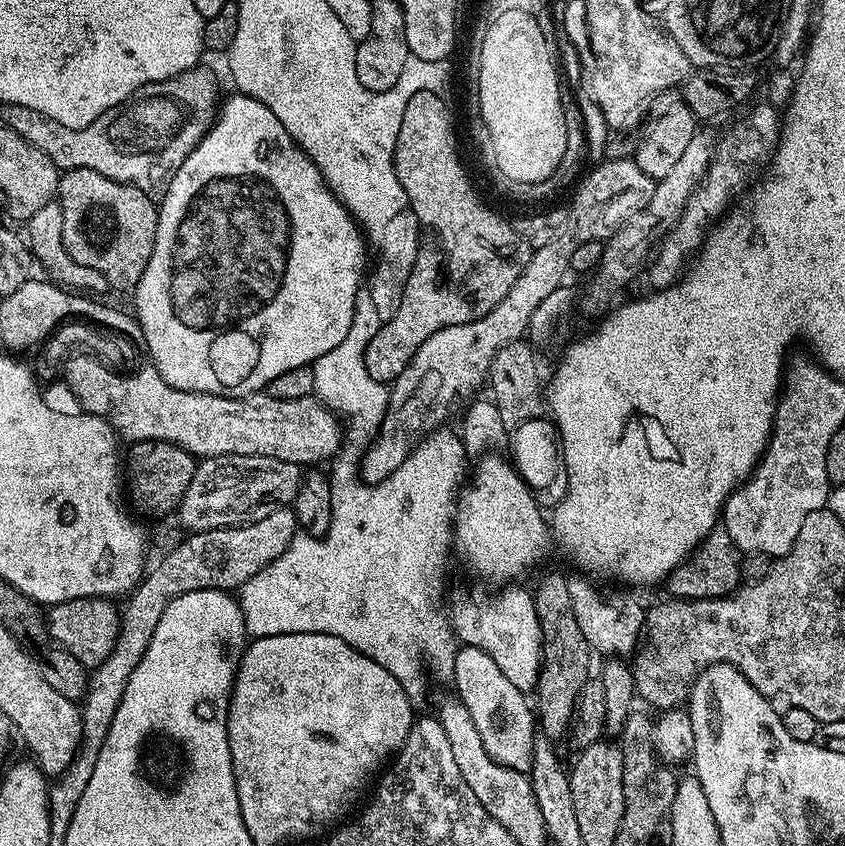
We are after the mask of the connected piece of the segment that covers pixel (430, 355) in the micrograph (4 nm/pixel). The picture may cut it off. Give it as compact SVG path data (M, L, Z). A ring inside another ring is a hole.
M601 159L599 163L584 181L581 179L575 185L577 188L568 208L568 221L558 239L529 255L526 270L522 270L518 282L510 286L510 294L506 294L506 298L502 298L502 302L498 302L490 314L474 322L446 326L430 334L430 338L418 346L406 370L402 370L400 377L392 381L388 394L388 415L358 465L359 479L365 485L380 486L387 481L384 480L387 476L395 477L402 462L406 462L416 447L417 438L435 432L447 421L444 419L459 396L470 395L480 383L483 385L489 379L495 355L508 343L519 341L528 332L528 322L534 310L538 310L539 303L565 283L564 272L569 271L568 259L578 245L595 240L606 242L650 202L657 181L642 174L635 159Z

